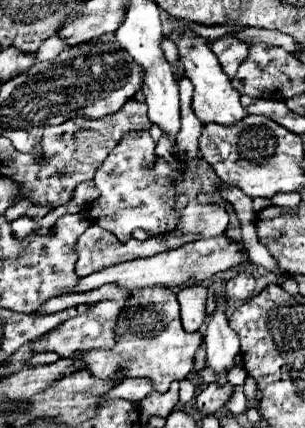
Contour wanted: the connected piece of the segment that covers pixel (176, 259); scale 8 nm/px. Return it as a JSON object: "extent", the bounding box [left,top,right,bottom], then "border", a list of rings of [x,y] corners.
{"extent":[71,234,247,292],"border":[[[221,234],[221,236],[215,236],[215,238],[207,238],[207,240],[197,240],[197,242],[185,244],[183,248],[177,248],[177,250],[161,252],[161,254],[151,256],[151,258],[123,262],[119,266],[111,266],[107,270],[99,270],[95,274],[89,274],[89,276],[81,278],[71,288],[71,292],[89,292],[89,290],[101,288],[105,284],[115,284],[115,286],[125,288],[125,290],[135,290],[135,288],[145,288],[145,286],[155,286],[155,284],[173,288],[173,286],[185,284],[189,278],[195,278],[195,280],[213,278],[215,274],[219,274],[223,270],[229,270],[229,268],[235,268],[235,266],[239,266],[243,262],[247,262],[247,256],[241,252],[239,244],[229,242],[227,236]]]}

